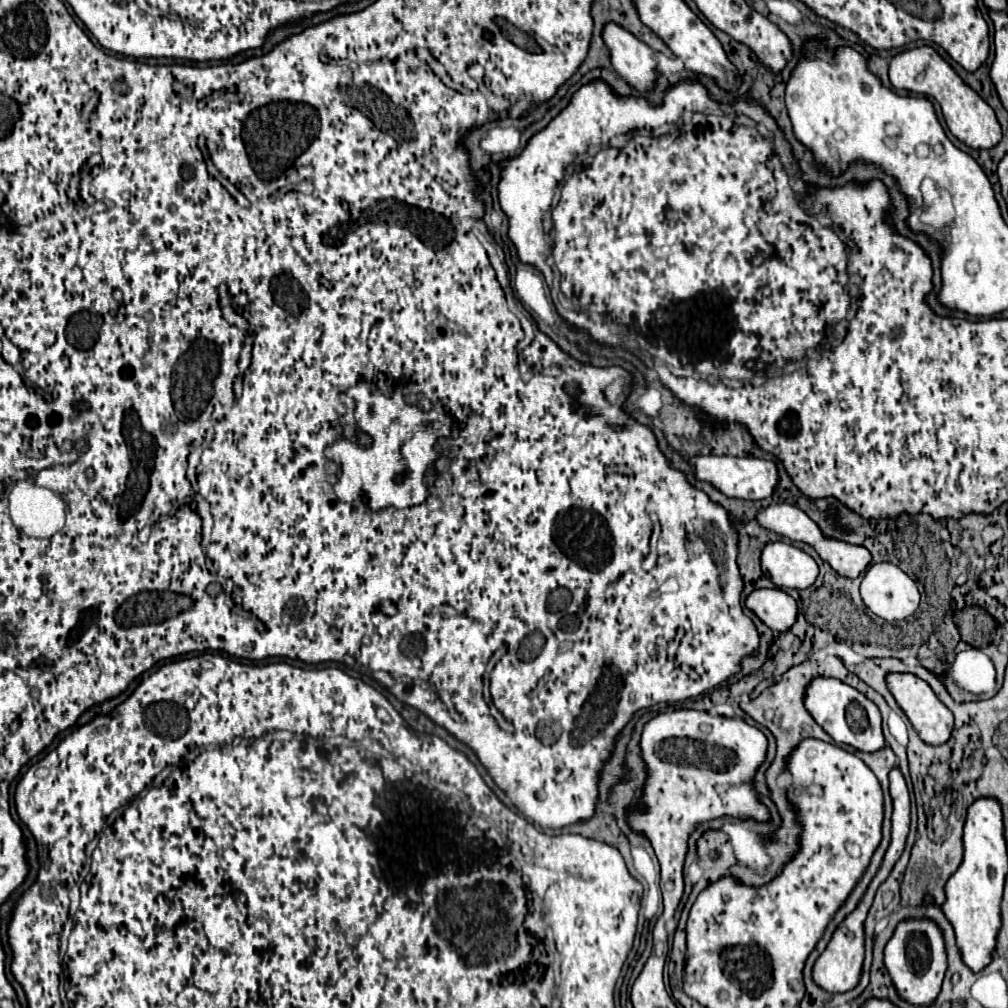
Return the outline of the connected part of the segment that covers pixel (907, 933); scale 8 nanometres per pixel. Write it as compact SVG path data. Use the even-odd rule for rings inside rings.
M902 921L892 939L886 945L884 951L884 963L892 977L892 983L900 997L912 1005L932 1005L942 989L944 973L948 969L946 963L946 951L944 951L944 939L938 925L932 925L932 921Z

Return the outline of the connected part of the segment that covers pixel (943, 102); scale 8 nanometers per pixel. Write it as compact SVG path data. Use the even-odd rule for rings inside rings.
M924 45L924 47L916 47L896 55L890 61L890 83L894 89L900 89L900 91L934 97L942 107L950 133L962 143L966 143L968 147L992 149L1000 143L1002 129L1000 129L1000 123L996 121L992 107L978 93L974 93L932 47Z

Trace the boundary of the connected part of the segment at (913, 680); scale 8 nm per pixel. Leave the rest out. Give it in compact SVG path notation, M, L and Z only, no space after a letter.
M890 673L888 675L888 687L892 691L892 695L896 697L898 705L902 707L902 711L906 713L906 717L910 719L912 727L918 731L920 739L928 745L942 745L950 739L952 729L954 729L954 715L952 711L932 693L930 685L922 679L918 679L916 675L910 673Z

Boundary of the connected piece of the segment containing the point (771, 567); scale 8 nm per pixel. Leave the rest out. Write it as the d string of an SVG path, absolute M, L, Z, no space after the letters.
M768 543L762 551L762 571L778 589L808 589L818 577L816 561L790 543Z

